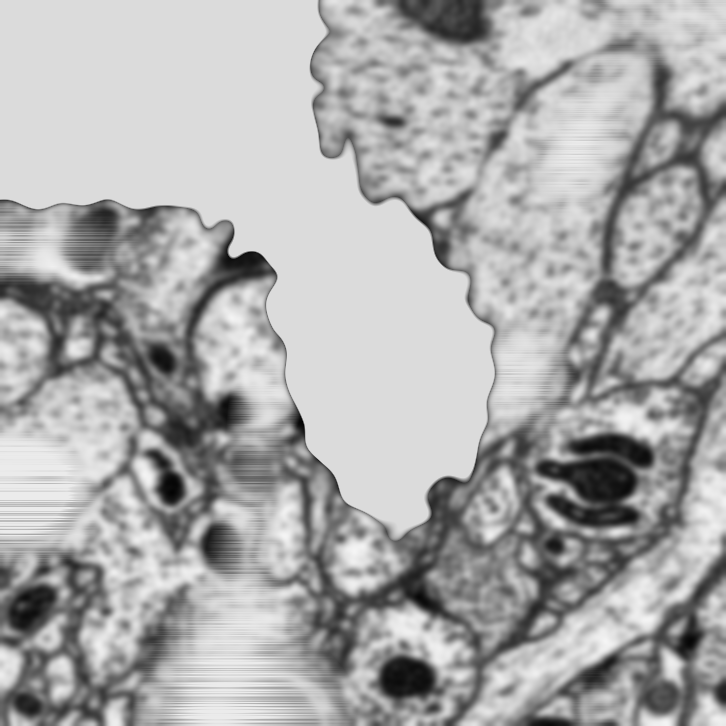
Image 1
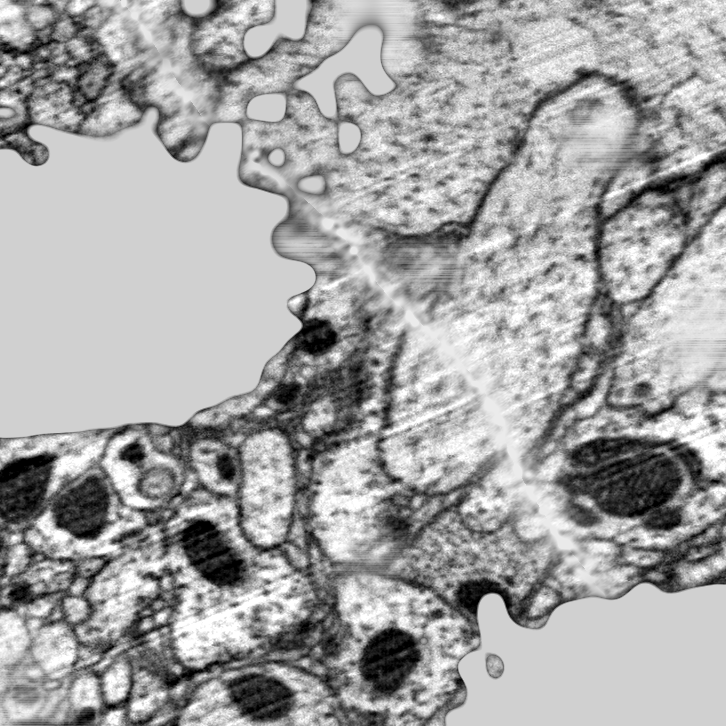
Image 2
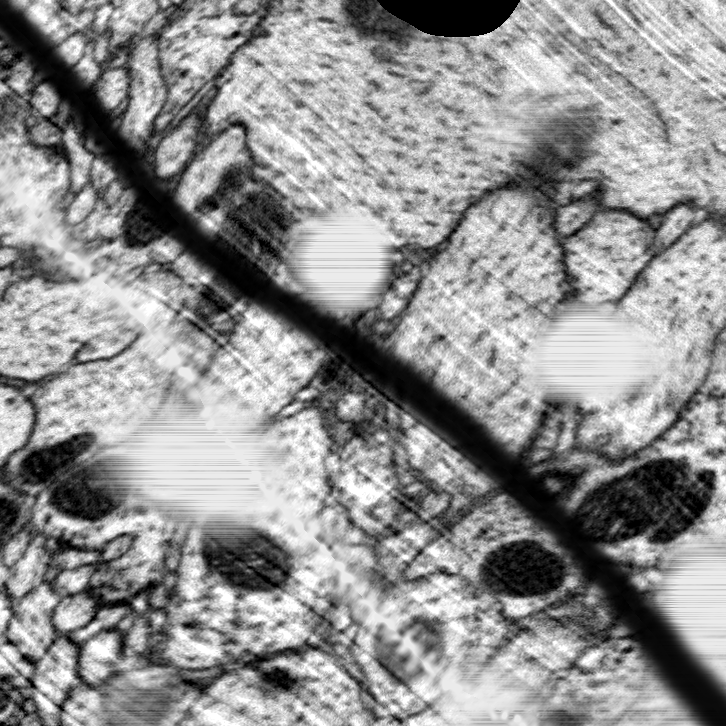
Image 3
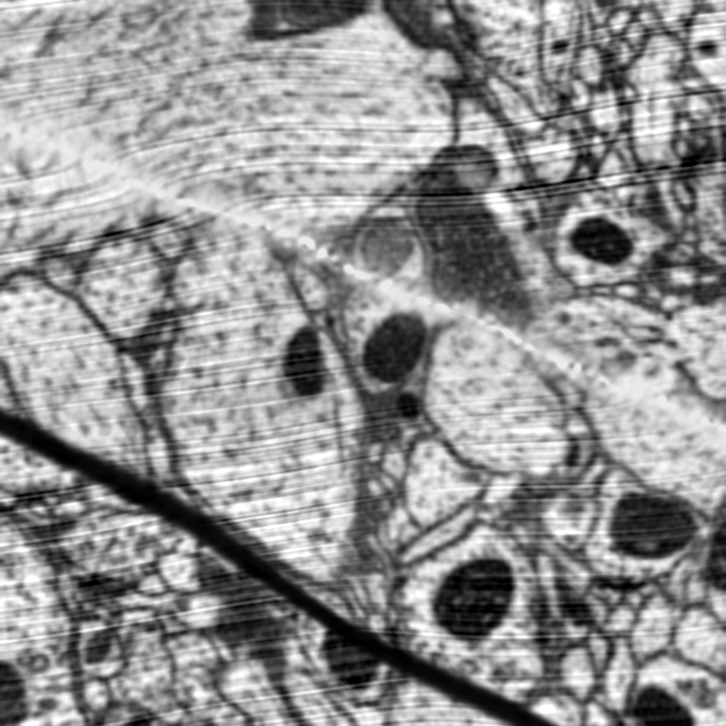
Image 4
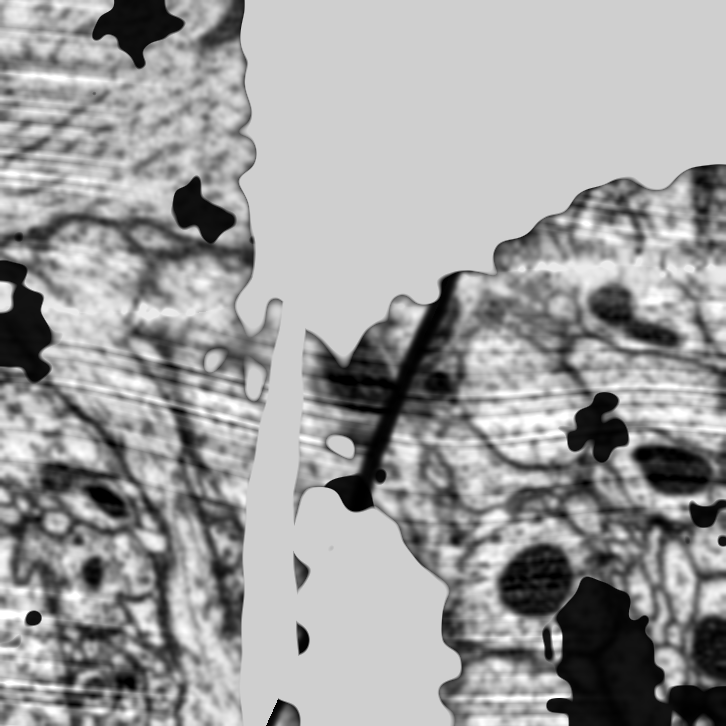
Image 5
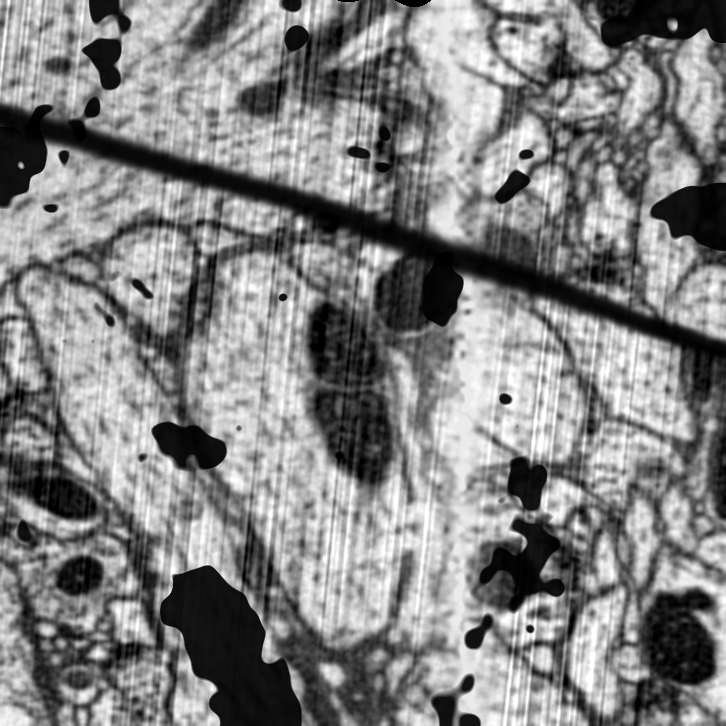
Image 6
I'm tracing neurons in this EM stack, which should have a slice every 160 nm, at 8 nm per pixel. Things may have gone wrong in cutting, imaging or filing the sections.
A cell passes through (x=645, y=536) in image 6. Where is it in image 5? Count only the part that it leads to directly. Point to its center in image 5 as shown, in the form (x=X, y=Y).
(x=681, y=576)

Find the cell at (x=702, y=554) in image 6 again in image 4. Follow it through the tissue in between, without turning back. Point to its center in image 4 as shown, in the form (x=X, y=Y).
(x=696, y=636)

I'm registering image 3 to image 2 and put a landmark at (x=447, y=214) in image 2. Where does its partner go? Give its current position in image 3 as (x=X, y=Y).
(x=424, y=224)

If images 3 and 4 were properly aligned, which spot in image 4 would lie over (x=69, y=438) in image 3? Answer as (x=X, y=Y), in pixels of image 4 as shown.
(x=698, y=481)

